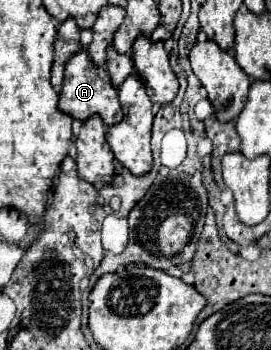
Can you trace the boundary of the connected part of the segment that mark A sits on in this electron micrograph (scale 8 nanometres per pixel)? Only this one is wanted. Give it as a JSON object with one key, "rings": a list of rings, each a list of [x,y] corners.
{"rings":[[[85,51],[75,53],[67,67],[65,67],[65,79],[63,79],[63,91],[59,95],[59,111],[71,115],[73,119],[87,121],[91,115],[99,115],[105,125],[115,125],[123,119],[123,109],[117,97],[117,89],[111,83],[109,75],[105,69],[97,67]]]}

